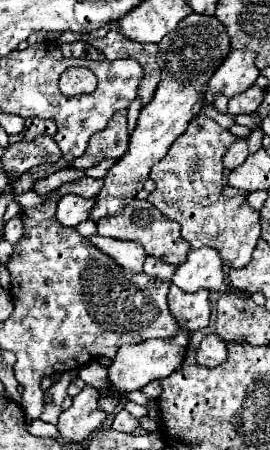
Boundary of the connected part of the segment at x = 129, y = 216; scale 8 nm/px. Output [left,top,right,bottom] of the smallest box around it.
[98,198,190,266]

